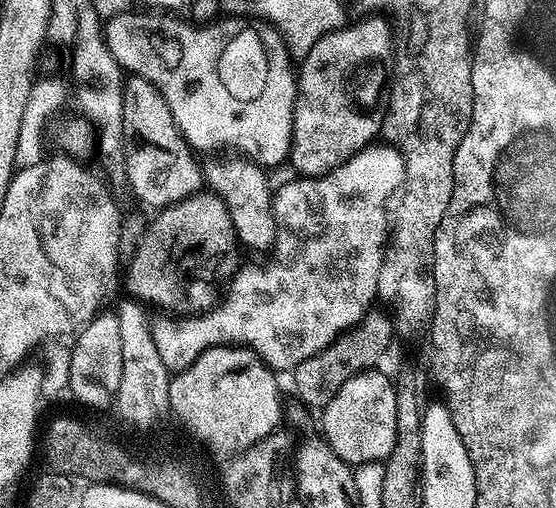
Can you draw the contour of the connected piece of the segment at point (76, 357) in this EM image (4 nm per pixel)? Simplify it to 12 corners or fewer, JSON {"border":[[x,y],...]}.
{"border":[[102,310],[71,343],[69,391],[114,402],[123,374],[119,321]]}

